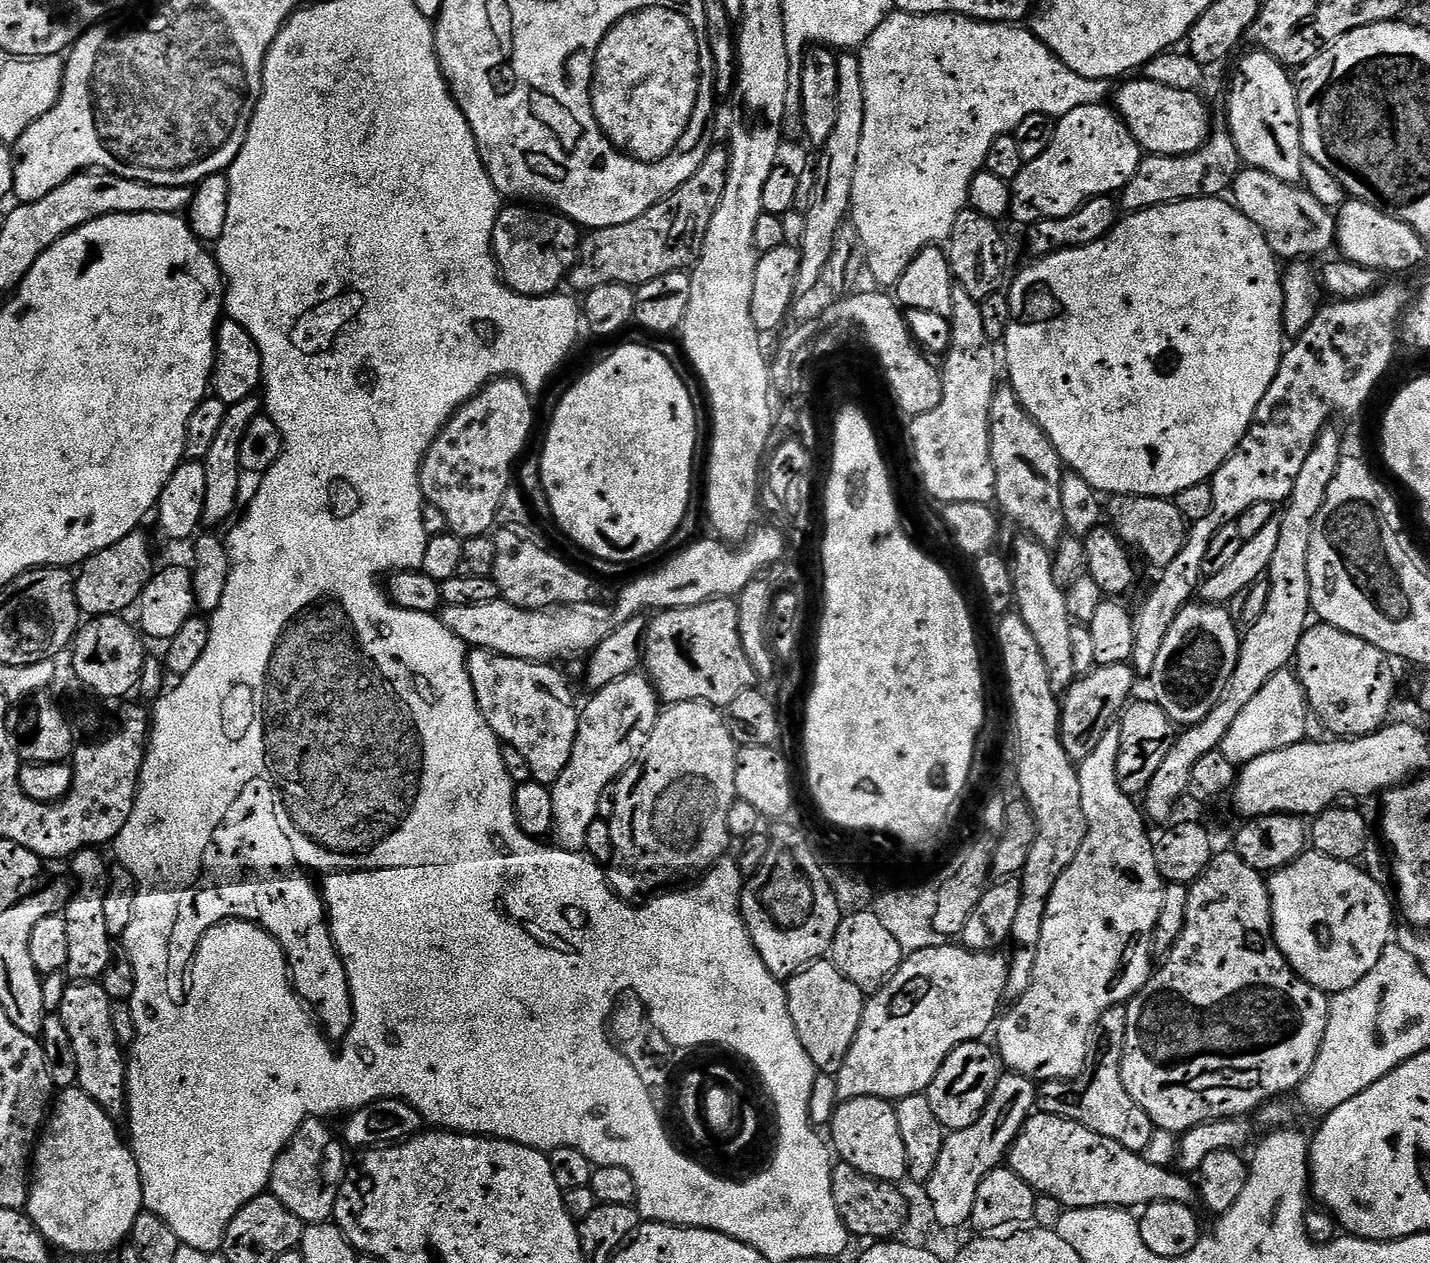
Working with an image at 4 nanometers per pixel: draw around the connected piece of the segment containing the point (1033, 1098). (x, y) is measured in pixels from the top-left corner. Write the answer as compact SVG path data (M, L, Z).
M1017 1074L1001 1075L983 1114L970 1127L945 1135L938 1166L934 1166L934 1174L926 1185L930 1200L934 1202L934 1214L937 1215L938 1222L942 1222L942 1226L963 1228L971 1221L974 1194L978 1194L982 1178L986 1178L990 1170L1005 1163L1012 1143L1018 1138L1022 1126L1037 1104L1037 1081Z

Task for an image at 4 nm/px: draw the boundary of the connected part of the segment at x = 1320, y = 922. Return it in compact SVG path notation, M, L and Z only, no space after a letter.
M1306 850L1294 862L1290 862L1285 868L1280 868L1276 872L1271 873L1267 877L1268 893L1272 899L1272 937L1276 939L1276 944L1282 950L1282 954L1288 959L1288 964L1296 971L1302 979L1310 982L1310 986L1314 986L1318 990L1322 990L1326 994L1335 994L1346 991L1350 987L1361 982L1370 970L1378 963L1378 958L1382 957L1382 952L1393 939L1394 927L1392 928L1392 908L1394 912L1394 900L1384 889L1385 885L1381 881L1375 880L1373 876L1368 875L1363 867L1357 866L1355 863L1347 860L1335 860L1329 856L1323 856L1315 850Z

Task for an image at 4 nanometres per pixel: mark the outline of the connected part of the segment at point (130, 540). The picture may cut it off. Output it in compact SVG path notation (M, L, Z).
M137 530L126 538L114 542L101 552L95 552L89 560L79 565L76 576L76 601L85 617L114 616L127 613L127 608L137 603L144 587L150 583L154 575L152 568L152 548Z

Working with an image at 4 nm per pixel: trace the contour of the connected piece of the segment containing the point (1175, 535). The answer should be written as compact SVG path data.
M1112 496L1106 504L1106 516L1110 521L1110 527L1129 549L1141 552L1150 563L1156 567L1156 570L1162 570L1166 566L1170 566L1170 562L1174 562L1175 556L1182 550L1182 546L1188 537L1188 529L1190 522L1182 514L1182 510L1178 510L1178 506L1171 499L1163 496Z

